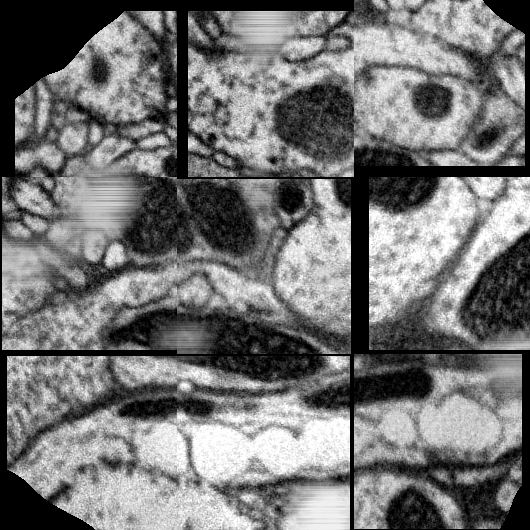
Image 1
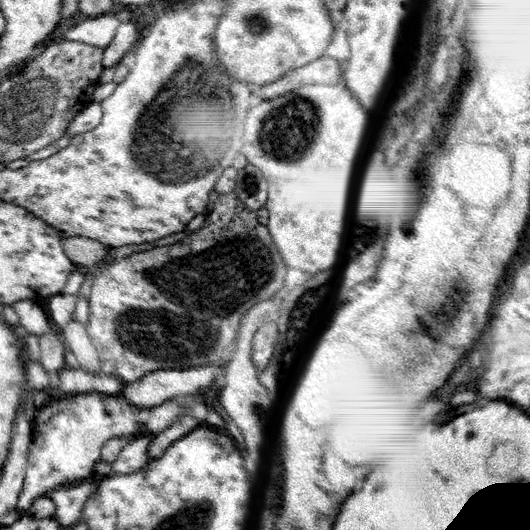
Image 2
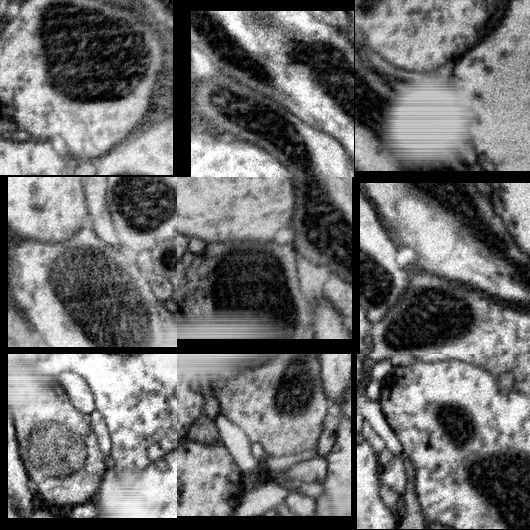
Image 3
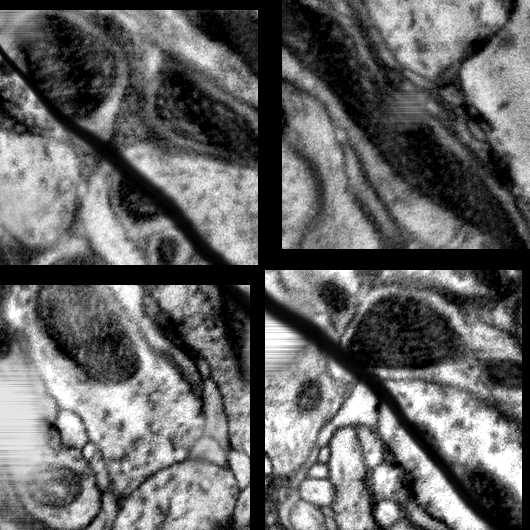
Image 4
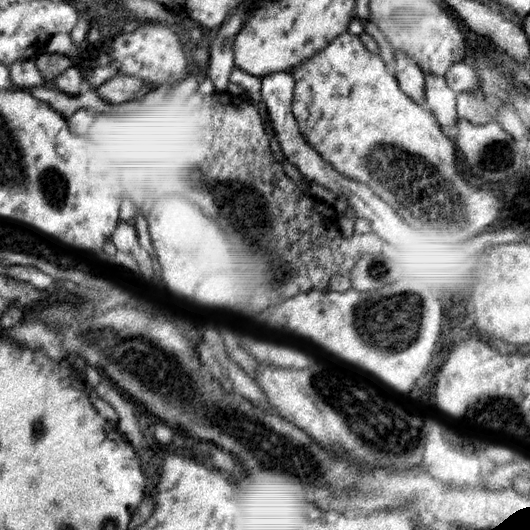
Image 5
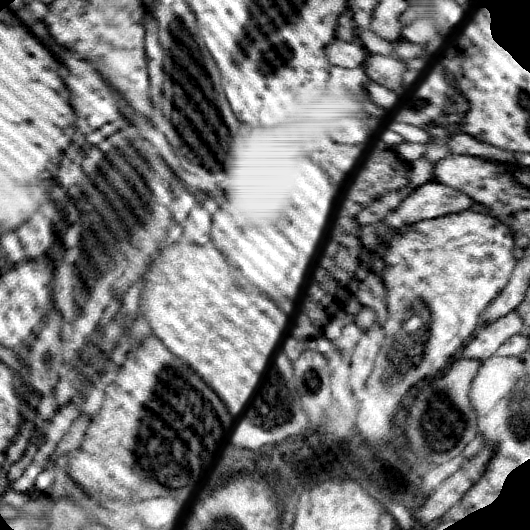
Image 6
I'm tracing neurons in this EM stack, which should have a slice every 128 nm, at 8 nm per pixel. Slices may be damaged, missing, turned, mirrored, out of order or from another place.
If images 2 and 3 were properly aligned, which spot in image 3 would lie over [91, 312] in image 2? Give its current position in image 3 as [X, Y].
[267, 447]

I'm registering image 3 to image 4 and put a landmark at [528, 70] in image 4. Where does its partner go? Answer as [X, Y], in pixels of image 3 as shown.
[515, 67]

